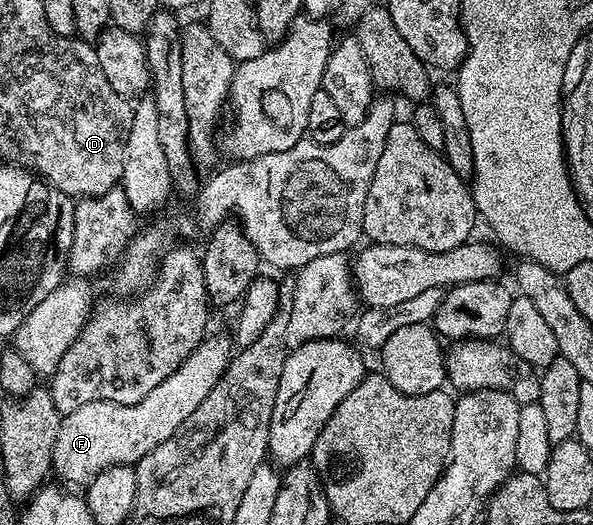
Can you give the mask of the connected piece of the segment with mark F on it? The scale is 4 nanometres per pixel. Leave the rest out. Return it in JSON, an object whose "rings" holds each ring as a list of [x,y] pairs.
{"rings":[[[206,336],[205,340],[187,355],[187,359],[175,370],[155,391],[143,395],[139,403],[120,405],[110,401],[92,401],[79,411],[71,411],[64,414],[59,427],[59,439],[55,439],[55,451],[53,452],[52,472],[58,473],[70,486],[88,486],[99,471],[116,465],[136,466],[147,451],[159,447],[171,435],[179,431],[179,427],[211,395],[211,387],[219,383],[219,379],[225,373],[225,368],[233,359],[235,345],[228,336]]]}

